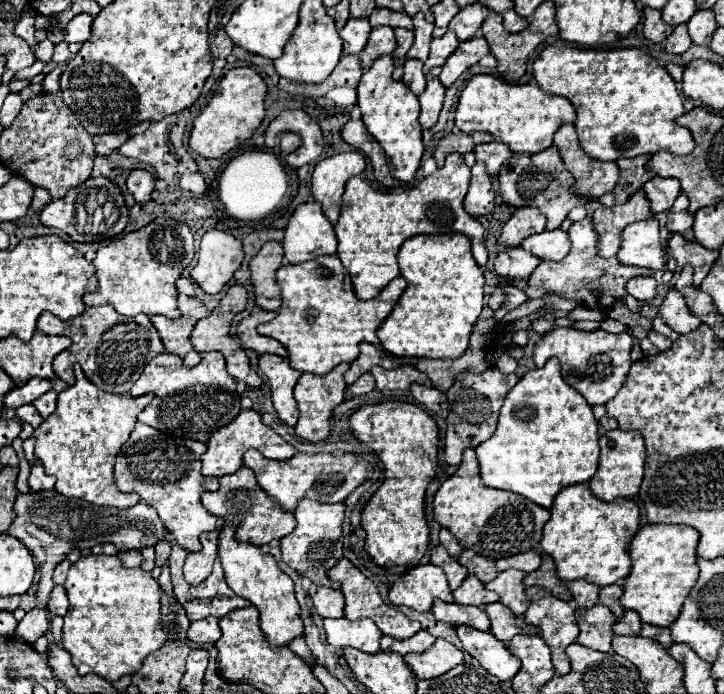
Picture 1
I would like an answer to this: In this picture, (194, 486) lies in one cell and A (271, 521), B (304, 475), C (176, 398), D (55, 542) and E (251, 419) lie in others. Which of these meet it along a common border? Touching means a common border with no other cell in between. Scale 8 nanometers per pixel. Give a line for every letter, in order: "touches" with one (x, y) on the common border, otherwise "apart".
A: touches (205, 507)
B: apart
C: touches (185, 437)
D: touches (158, 515)
E: touches (200, 467)

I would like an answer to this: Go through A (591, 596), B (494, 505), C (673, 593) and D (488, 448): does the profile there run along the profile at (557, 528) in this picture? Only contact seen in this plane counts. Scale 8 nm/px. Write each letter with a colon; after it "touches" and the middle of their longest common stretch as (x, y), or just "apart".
A: touches (585, 580)
B: touches (543, 528)
C: touches (629, 555)
D: touches (564, 488)

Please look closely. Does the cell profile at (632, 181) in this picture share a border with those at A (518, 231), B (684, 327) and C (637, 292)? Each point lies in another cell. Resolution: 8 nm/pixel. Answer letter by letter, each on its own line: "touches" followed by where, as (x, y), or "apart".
A: apart
B: apart
C: apart

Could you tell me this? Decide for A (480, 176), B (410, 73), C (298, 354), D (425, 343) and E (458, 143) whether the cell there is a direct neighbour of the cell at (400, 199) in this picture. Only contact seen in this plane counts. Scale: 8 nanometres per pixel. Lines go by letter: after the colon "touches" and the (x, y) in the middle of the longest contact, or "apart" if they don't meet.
A: touches (465, 197)
B: apart
C: touches (352, 282)
D: touches (439, 233)
E: touches (449, 154)

